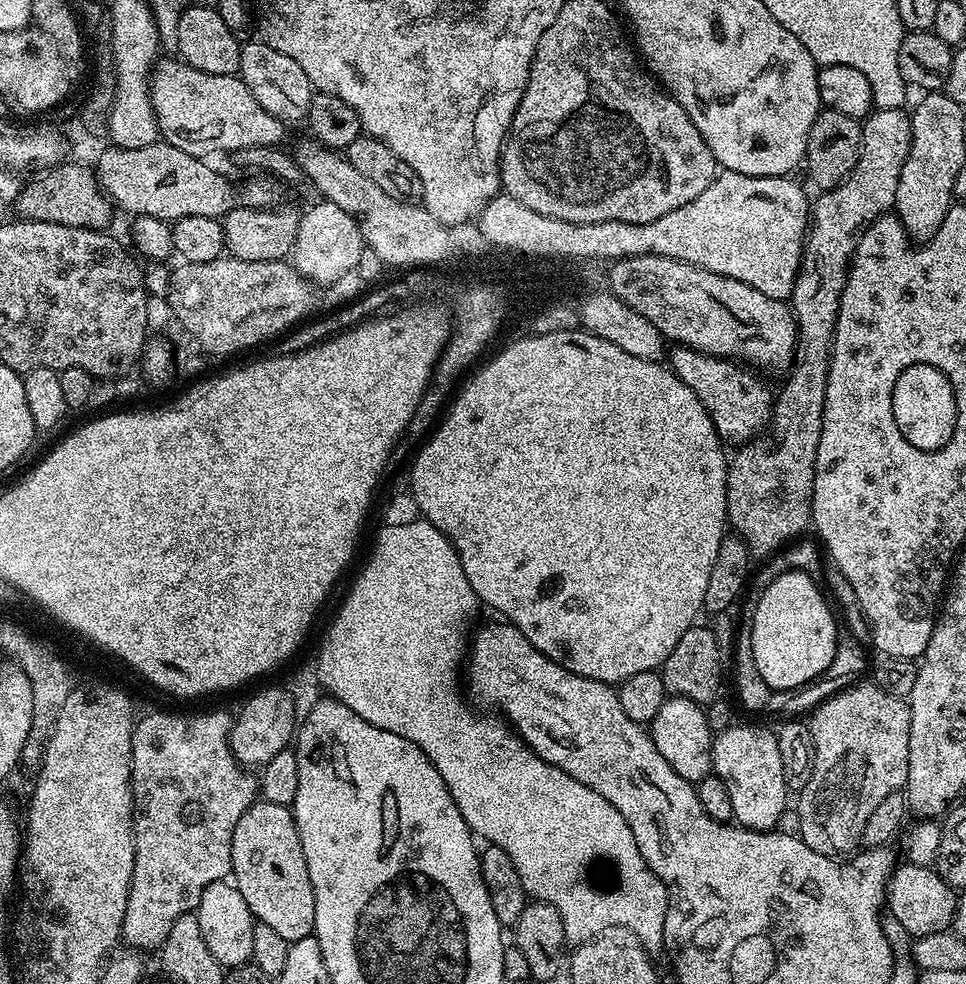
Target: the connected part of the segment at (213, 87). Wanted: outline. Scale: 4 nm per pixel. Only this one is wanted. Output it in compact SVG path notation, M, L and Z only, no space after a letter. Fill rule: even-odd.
M180 58L162 60L150 73L150 99L163 143L178 146L178 150L186 150L186 154L201 158L208 158L211 152L231 154L242 148L270 148L279 145L279 140L284 136L285 121L262 110L262 106L258 106L258 98L250 94L250 90L240 81L239 75L203 73L202 70L185 64Z

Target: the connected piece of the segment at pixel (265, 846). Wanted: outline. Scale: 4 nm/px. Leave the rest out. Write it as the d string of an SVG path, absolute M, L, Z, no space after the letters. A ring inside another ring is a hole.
M260 798L238 818L232 839L231 879L242 898L246 898L246 906L250 906L253 917L282 934L282 938L291 942L315 933L314 886L310 886L306 854L302 854L302 842L289 805Z

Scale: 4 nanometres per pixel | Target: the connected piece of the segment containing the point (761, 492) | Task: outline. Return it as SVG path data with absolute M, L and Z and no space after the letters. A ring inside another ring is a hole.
M903 107L876 108L863 121L860 129L860 157L856 159L854 170L842 184L821 191L820 197L811 205L808 234L804 238L804 253L800 259L800 275L796 277L790 297L790 307L796 317L798 335L796 355L786 378L788 381L775 397L766 431L739 445L733 451L736 453L731 453L728 461L728 524L731 531L743 540L745 548L753 557L771 557L777 550L795 541L801 535L799 532L804 527L809 527L812 519L812 491L818 458L818 438L822 438L824 395L828 381L828 362L832 354L832 334L836 331L836 312L840 309L844 280L848 277L852 255L856 252L861 236L879 216L885 215L895 205L898 178L902 178L902 166L906 166L906 158L912 145L912 118L904 111Z

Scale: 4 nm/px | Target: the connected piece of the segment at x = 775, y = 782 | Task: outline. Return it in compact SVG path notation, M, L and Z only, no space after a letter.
M733 722L729 728L715 733L712 741L712 772L722 782L726 782L726 791L730 794L730 806L735 823L742 828L753 828L756 832L775 829L781 814L785 811L790 793L782 774L782 757L778 755L776 733L770 727L759 728L756 724Z

